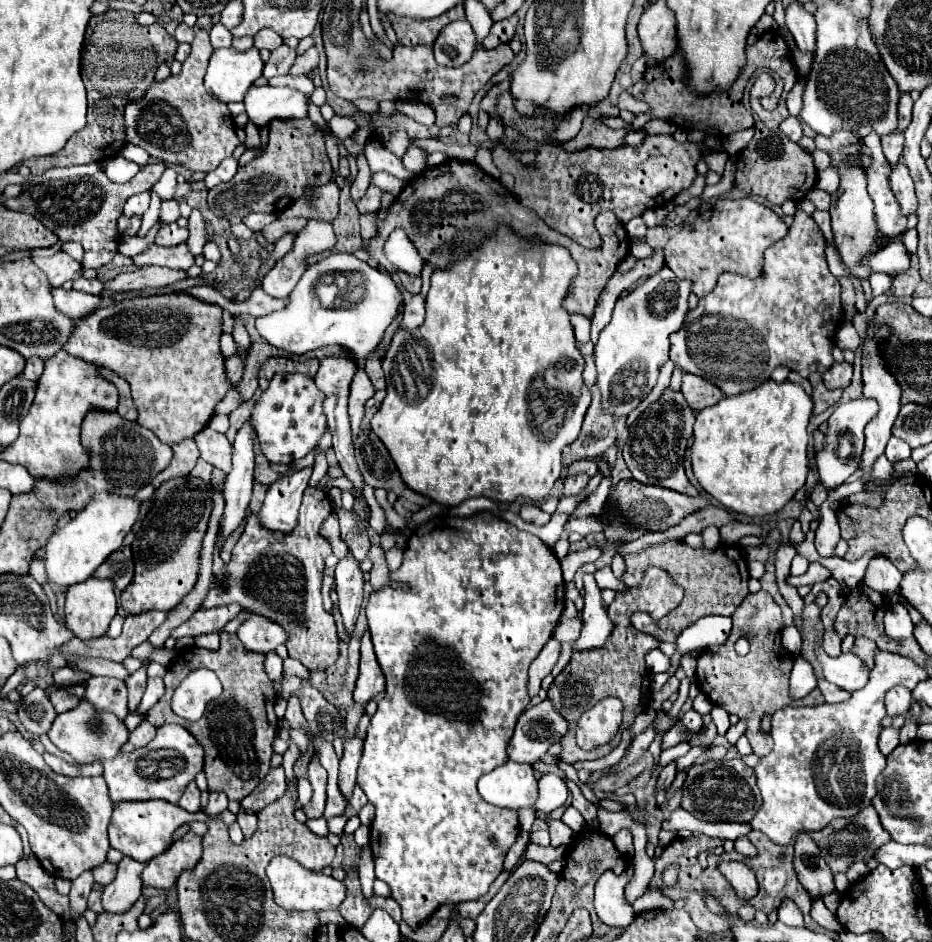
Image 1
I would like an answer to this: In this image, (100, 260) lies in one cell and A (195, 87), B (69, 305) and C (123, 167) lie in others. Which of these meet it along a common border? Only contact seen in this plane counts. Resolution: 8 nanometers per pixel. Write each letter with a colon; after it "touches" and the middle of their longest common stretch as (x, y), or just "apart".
A: touches (162, 162)
B: apart
C: touches (120, 182)

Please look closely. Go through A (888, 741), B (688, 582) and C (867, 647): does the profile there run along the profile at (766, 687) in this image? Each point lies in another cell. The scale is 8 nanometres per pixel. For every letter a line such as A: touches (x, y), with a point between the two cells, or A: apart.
A: apart
B: touches (740, 604)
C: apart

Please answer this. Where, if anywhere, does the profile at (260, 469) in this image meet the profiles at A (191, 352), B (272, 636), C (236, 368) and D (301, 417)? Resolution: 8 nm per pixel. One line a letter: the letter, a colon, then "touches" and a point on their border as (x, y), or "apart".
A: apart
B: apart
C: apart
D: touches (262, 451)

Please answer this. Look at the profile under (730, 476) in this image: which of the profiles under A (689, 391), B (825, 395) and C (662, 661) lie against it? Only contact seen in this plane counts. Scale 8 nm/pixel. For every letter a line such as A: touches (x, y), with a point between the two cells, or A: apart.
A: touches (710, 405)
B: touches (812, 404)
C: apart

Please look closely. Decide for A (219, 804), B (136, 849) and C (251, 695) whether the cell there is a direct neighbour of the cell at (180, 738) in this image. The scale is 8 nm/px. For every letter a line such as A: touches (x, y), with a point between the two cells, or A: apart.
A: apart
B: touches (147, 799)
C: touches (192, 735)

